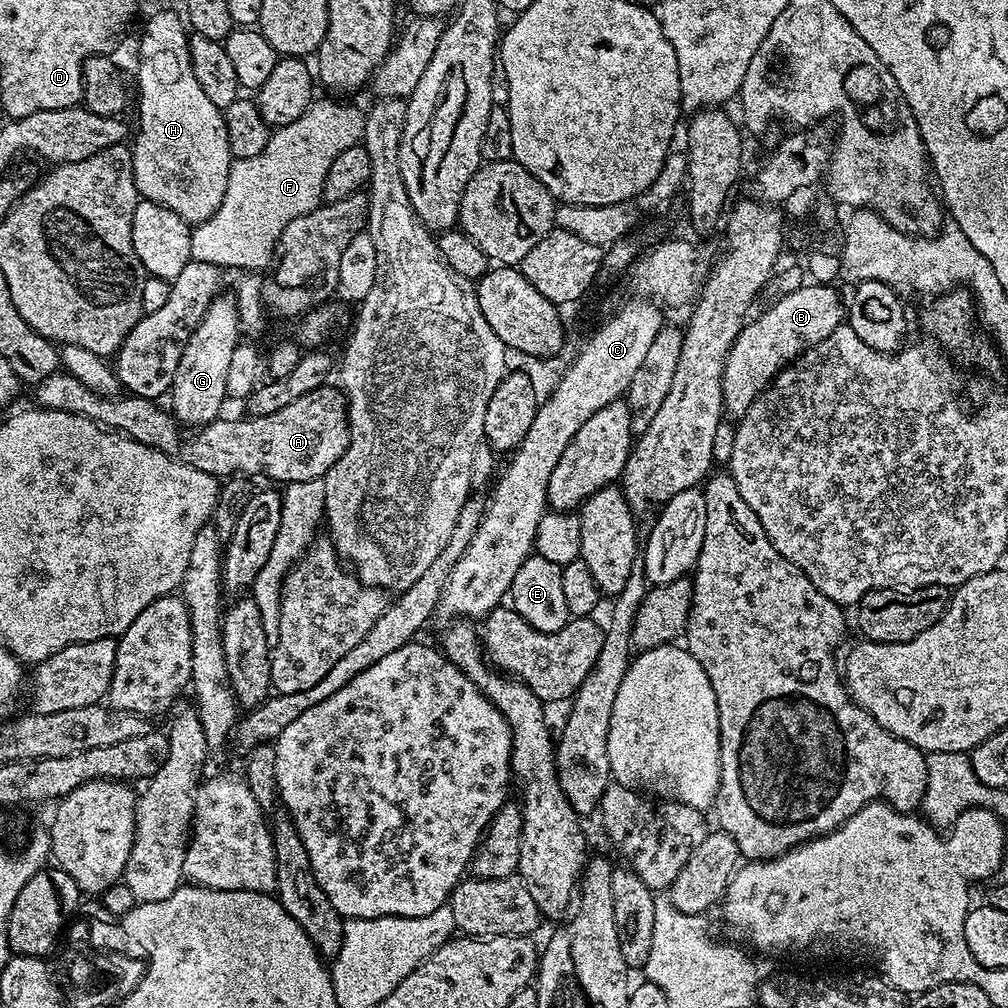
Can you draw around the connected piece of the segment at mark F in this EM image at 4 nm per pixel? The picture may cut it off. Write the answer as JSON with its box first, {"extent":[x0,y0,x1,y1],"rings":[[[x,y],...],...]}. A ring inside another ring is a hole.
{"extent":[192,102,364,270],"rings":[[[314,102],[308,107],[306,114],[302,114],[302,118],[275,129],[262,154],[254,154],[254,158],[245,160],[233,159],[222,206],[218,206],[218,210],[210,219],[203,220],[201,224],[192,228],[192,259],[210,262],[225,270],[260,270],[256,268],[264,268],[267,264],[269,267],[273,263],[276,241],[279,240],[282,230],[286,230],[288,223],[296,216],[306,214],[321,203],[330,162],[334,162],[334,158],[338,158],[342,150],[363,141],[364,117],[363,111],[347,108],[344,104]]]}

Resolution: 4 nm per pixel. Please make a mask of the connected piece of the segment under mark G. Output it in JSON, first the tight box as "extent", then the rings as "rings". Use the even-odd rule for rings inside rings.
{"extent":[170,294,242,430],"rings":[[[221,294],[212,301],[212,305],[206,310],[202,322],[190,334],[186,346],[182,350],[182,358],[178,362],[178,370],[174,374],[172,391],[170,393],[170,411],[181,425],[188,430],[199,430],[205,424],[221,419],[224,408],[224,400],[229,399],[226,390],[226,373],[230,366],[230,361],[234,355],[237,344],[241,343],[242,329],[240,326],[240,310],[236,307],[235,299],[231,295]]]}

